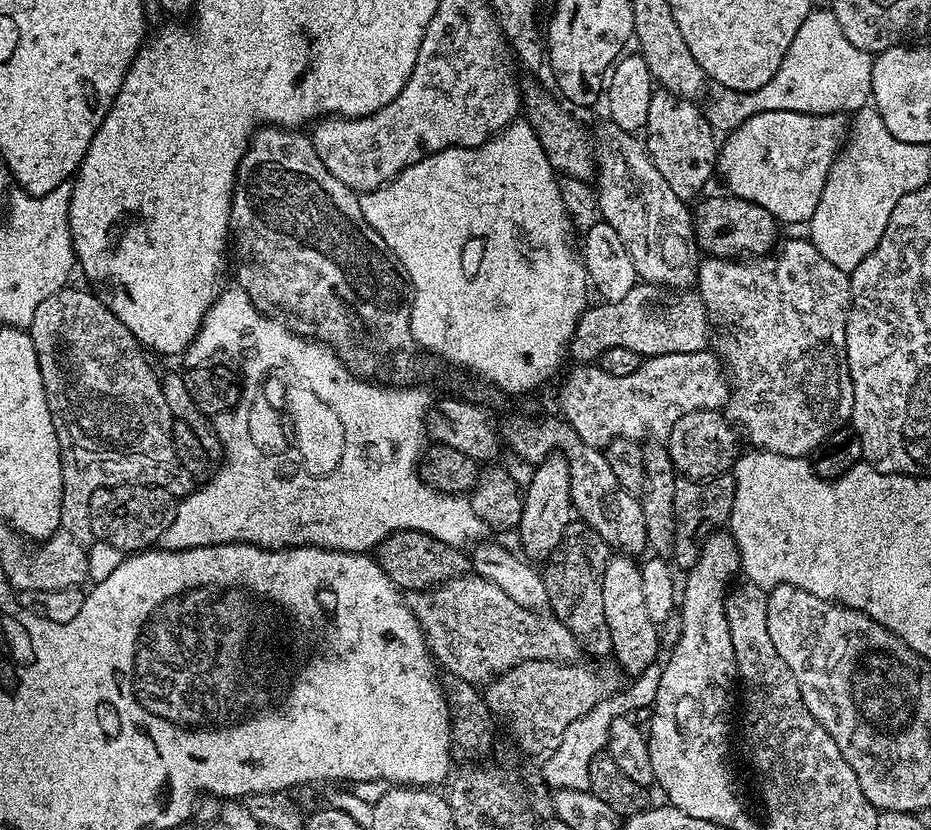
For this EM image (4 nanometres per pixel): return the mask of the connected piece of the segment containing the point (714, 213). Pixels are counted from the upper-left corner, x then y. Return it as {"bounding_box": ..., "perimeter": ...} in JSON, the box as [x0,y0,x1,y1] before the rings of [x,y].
{"bounding_box":[694,194,777,258],"perimeter":[[[731,194],[724,196],[705,195],[700,205],[694,208],[694,236],[701,249],[709,248],[707,251],[713,256],[725,258],[755,258],[771,253],[777,247],[776,224],[777,217],[771,216],[766,209],[749,200],[743,200]]]}

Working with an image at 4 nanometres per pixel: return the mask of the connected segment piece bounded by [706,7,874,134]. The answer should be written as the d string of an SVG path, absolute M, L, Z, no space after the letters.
M817 7L809 12L806 22L798 26L798 34L794 42L790 42L790 50L786 50L784 64L778 66L778 74L766 86L753 92L735 92L729 88L717 87L712 101L706 105L706 115L710 126L717 133L727 134L734 131L746 118L754 118L754 114L762 114L772 110L790 110L815 116L835 116L837 114L855 114L865 107L872 98L872 61L873 53L858 50L846 34L842 34L842 26L838 26L838 18L827 7Z

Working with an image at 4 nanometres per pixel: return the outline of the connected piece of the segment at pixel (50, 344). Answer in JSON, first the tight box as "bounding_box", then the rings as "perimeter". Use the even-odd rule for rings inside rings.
{"bounding_box":[27,286,194,545],"perimeter":[[[65,286],[50,298],[34,307],[34,322],[27,328],[27,333],[34,342],[34,350],[38,354],[38,370],[42,374],[42,386],[46,390],[46,402],[50,406],[50,418],[54,422],[54,430],[60,447],[60,461],[62,462],[62,502],[60,503],[60,526],[69,532],[82,545],[92,543],[94,537],[88,521],[88,507],[94,490],[103,488],[117,488],[123,484],[151,484],[153,488],[165,488],[170,495],[183,498],[193,491],[194,477],[192,473],[184,471],[180,461],[176,459],[176,451],[172,445],[172,425],[174,418],[170,414],[170,406],[166,406],[166,397],[162,395],[160,376],[148,365],[145,349],[134,338],[134,334],[100,301],[99,296],[91,290],[83,292],[80,288]]]}

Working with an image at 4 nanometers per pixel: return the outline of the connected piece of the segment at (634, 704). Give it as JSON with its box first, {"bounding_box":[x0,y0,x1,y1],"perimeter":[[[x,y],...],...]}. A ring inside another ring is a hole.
{"bounding_box":[544,663,663,792],"perimeter":[[[663,663],[648,664],[646,670],[642,670],[640,676],[631,681],[628,692],[621,694],[617,700],[605,698],[599,700],[594,710],[586,710],[582,718],[570,722],[566,726],[566,734],[562,734],[562,742],[558,742],[556,749],[547,753],[544,764],[544,780],[549,784],[549,789],[565,788],[566,790],[582,790],[587,792],[590,789],[590,758],[594,754],[605,751],[608,746],[608,735],[610,734],[610,722],[614,722],[616,716],[628,713],[637,714],[643,710],[651,709],[658,694],[658,685],[662,683]]]}

